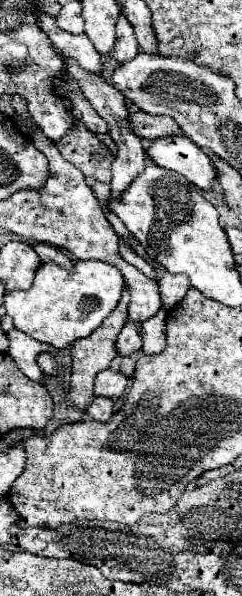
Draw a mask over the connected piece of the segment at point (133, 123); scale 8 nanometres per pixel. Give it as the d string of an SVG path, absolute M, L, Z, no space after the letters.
M144 111L130 113L128 123L130 123L132 133L136 133L140 139L168 137L168 135L176 135L178 131L178 125L166 115L148 115Z

